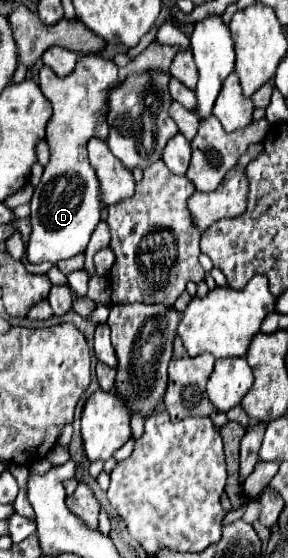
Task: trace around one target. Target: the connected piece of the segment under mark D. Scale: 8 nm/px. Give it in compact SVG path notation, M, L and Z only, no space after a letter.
M93 54L79 58L77 68L67 78L55 76L47 66L39 72L39 86L53 104L51 120L45 128L45 140L49 144L49 164L43 170L41 184L37 184L31 198L31 236L27 242L27 262L57 264L59 260L73 258L89 244L91 232L101 220L101 206L97 200L99 182L87 160L87 140L91 136L107 138L105 104L111 86L119 86L119 68L113 60L105 60Z

